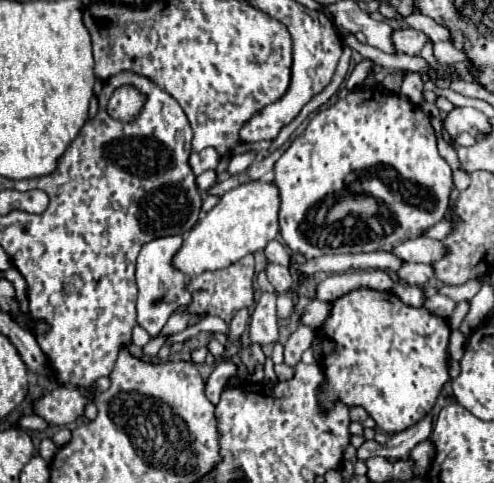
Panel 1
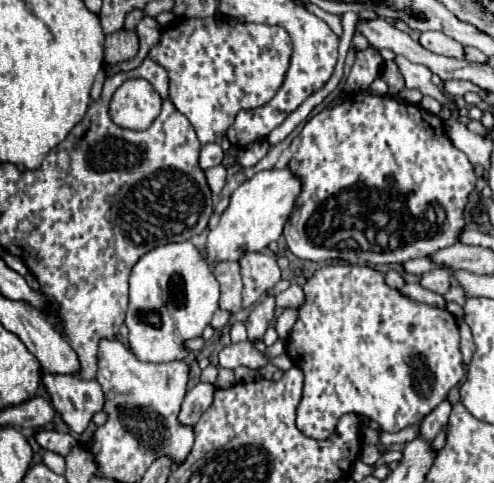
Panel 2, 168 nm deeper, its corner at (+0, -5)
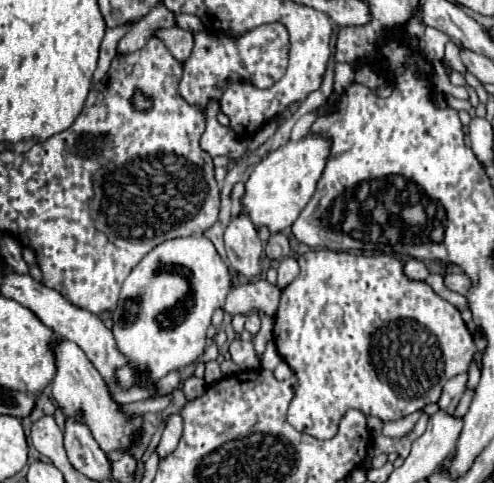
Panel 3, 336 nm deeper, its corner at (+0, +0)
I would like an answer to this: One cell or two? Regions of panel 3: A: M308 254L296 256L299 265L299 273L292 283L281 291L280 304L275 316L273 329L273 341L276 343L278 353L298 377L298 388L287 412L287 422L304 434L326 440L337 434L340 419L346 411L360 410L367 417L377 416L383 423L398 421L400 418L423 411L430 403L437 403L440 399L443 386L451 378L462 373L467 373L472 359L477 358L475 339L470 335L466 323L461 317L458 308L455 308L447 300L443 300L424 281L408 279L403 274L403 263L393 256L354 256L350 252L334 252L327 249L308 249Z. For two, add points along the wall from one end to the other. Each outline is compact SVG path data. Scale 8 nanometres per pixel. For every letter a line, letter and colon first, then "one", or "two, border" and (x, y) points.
A: one

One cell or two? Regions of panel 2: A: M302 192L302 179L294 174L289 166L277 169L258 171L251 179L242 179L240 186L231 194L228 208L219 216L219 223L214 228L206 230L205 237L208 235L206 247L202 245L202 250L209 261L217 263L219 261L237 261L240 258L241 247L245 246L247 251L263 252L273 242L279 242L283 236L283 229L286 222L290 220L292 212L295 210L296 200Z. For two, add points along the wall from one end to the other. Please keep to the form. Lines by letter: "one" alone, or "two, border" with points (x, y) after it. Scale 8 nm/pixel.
A: one

